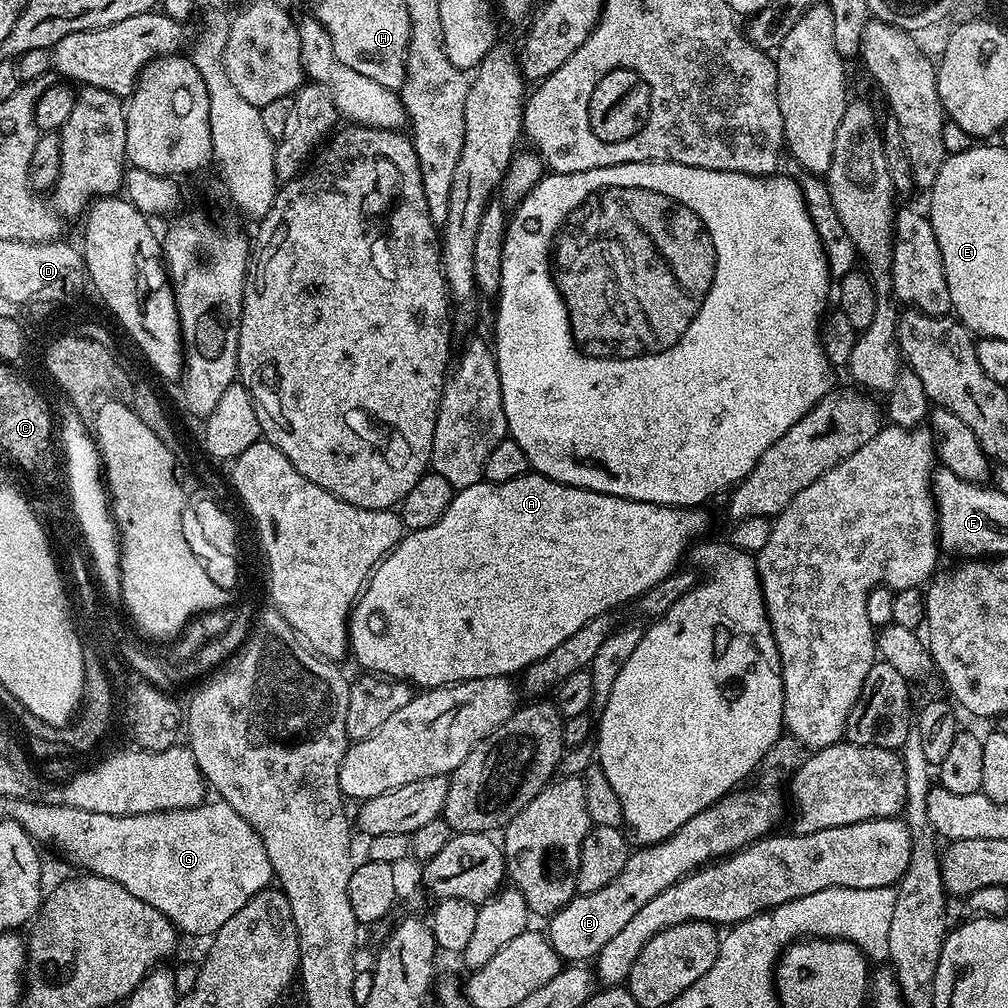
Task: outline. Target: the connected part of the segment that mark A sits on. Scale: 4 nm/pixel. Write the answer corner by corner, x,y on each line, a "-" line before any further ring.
525,474
501,484
481,482
469,488
459,489
453,495
446,514
442,514
442,518
434,522
434,526
417,532
409,531
368,577
368,583
352,605
352,615
348,617
351,659
356,659
364,667
365,673
382,676
393,682
403,682
420,690
441,688
444,684
457,684
474,678
515,677
534,662
546,658
546,654
550,654
554,646
566,642
570,634
582,630
582,626
586,626
590,618
598,618
602,614
612,612
619,604
628,604
631,600
632,603
639,601
644,593
658,586
662,578
677,571
679,564
676,563
683,559
686,549
693,541
704,536
702,534
707,524
708,516
699,507
670,508
666,504
624,500
620,496
559,484
539,474

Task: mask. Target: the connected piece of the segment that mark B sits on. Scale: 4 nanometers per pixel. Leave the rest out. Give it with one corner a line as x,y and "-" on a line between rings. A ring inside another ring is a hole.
756,788
753,792
733,790
706,810
694,814
686,826
674,830
670,838
657,844
640,846
629,855
622,874
614,882
606,882
602,890
594,890
573,896
572,901
552,913
547,921
546,935
550,946
564,962
588,962
615,938
630,918
650,902
650,898
662,894
666,886
674,886
683,876
739,852
758,840
764,839
784,816
784,804
772,788

